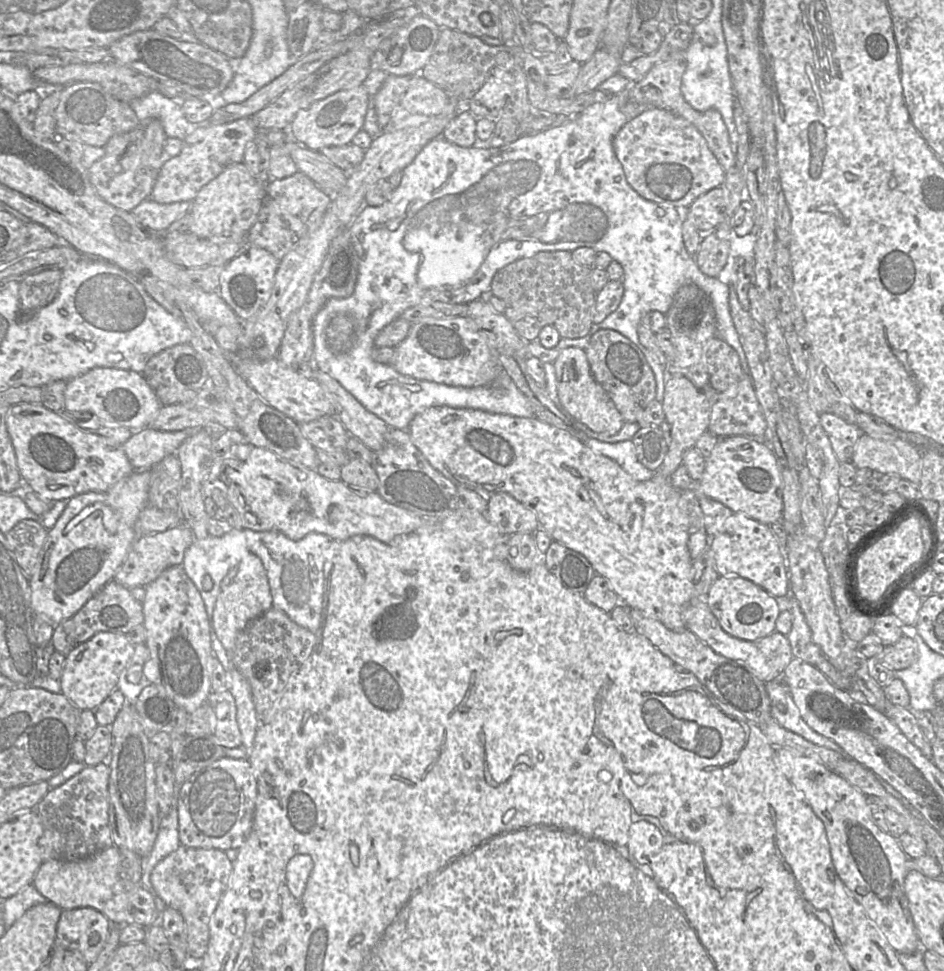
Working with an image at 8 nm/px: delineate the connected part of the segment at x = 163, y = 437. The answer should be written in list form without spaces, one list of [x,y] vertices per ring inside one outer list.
[[[145,427],[133,431],[122,447],[135,471],[151,469],[166,456],[176,454],[180,445],[196,430],[160,431]]]

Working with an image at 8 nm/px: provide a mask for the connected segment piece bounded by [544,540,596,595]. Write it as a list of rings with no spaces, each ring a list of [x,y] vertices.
[[[555,540],[544,553],[544,563],[565,587],[582,595],[596,575],[586,557]]]

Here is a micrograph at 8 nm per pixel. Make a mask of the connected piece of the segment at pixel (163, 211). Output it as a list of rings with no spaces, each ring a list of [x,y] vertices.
[[[147,199],[131,212],[135,219],[147,230],[163,234],[168,227],[190,212],[192,202],[160,204]]]

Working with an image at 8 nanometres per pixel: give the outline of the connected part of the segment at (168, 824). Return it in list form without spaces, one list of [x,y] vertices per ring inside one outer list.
[[[173,807],[169,813],[160,820],[159,830],[149,855],[142,860],[141,883],[154,897],[156,908],[161,914],[167,905],[156,894],[152,883],[151,873],[154,867],[166,856],[174,852],[180,845],[178,833],[178,811]]]

